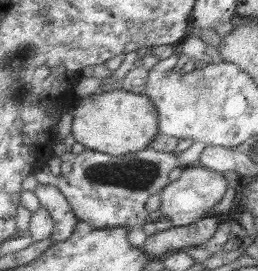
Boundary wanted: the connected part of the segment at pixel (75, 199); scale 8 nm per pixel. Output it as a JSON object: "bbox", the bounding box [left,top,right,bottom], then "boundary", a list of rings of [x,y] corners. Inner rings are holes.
{"bbox":[33,147,183,231],"boundary":[[[151,147],[121,156],[84,149],[75,154],[72,169],[67,175],[51,174],[46,165],[43,165],[33,176],[38,184],[55,186],[79,221],[87,222],[93,228],[123,226],[128,231],[141,228],[149,220],[145,202],[167,187],[169,175],[183,168],[177,157],[178,154],[153,150]]]}

